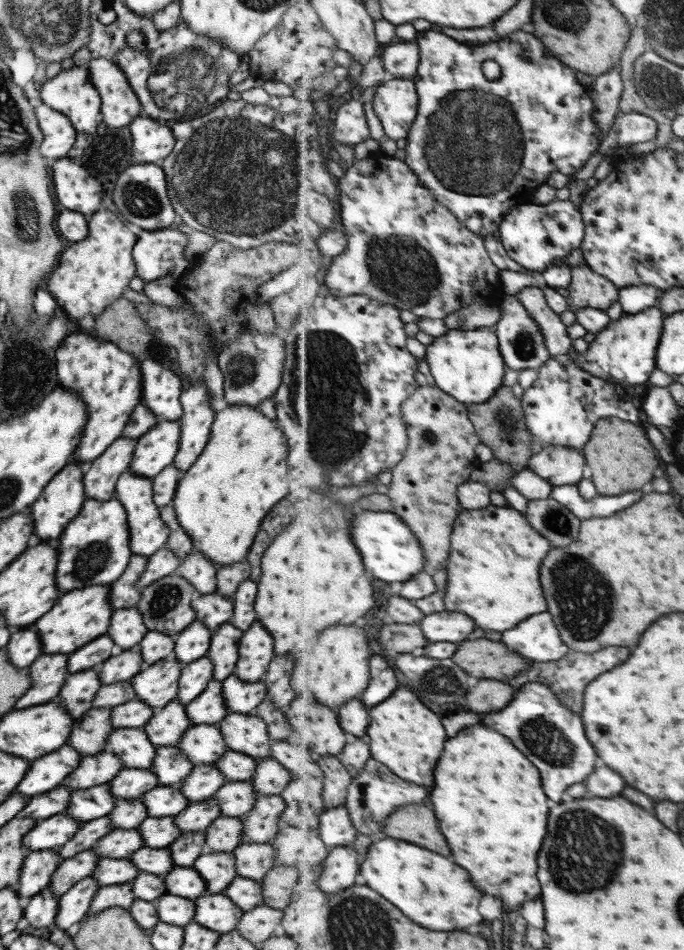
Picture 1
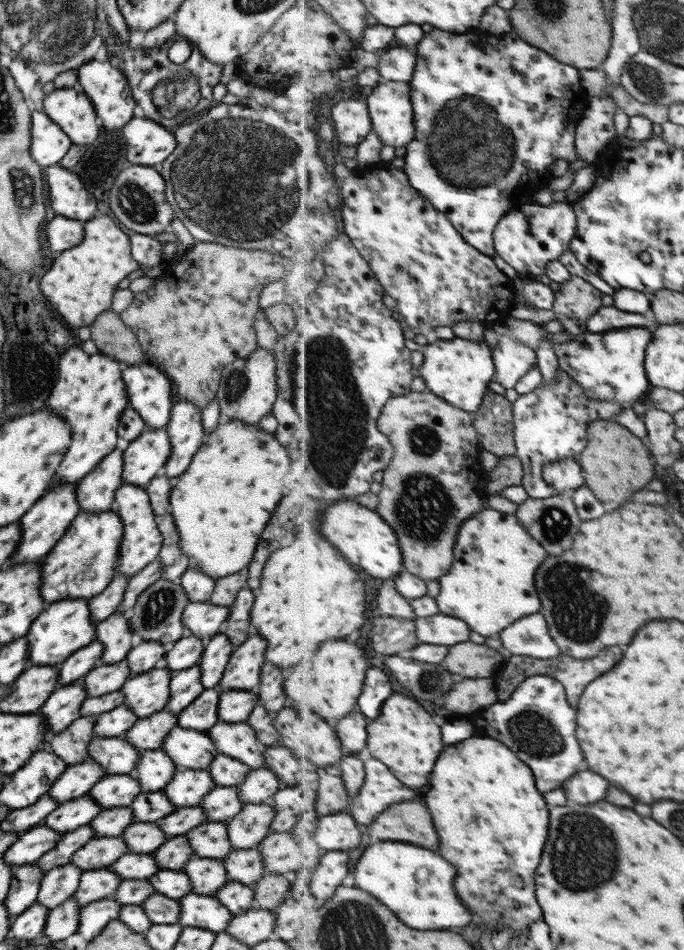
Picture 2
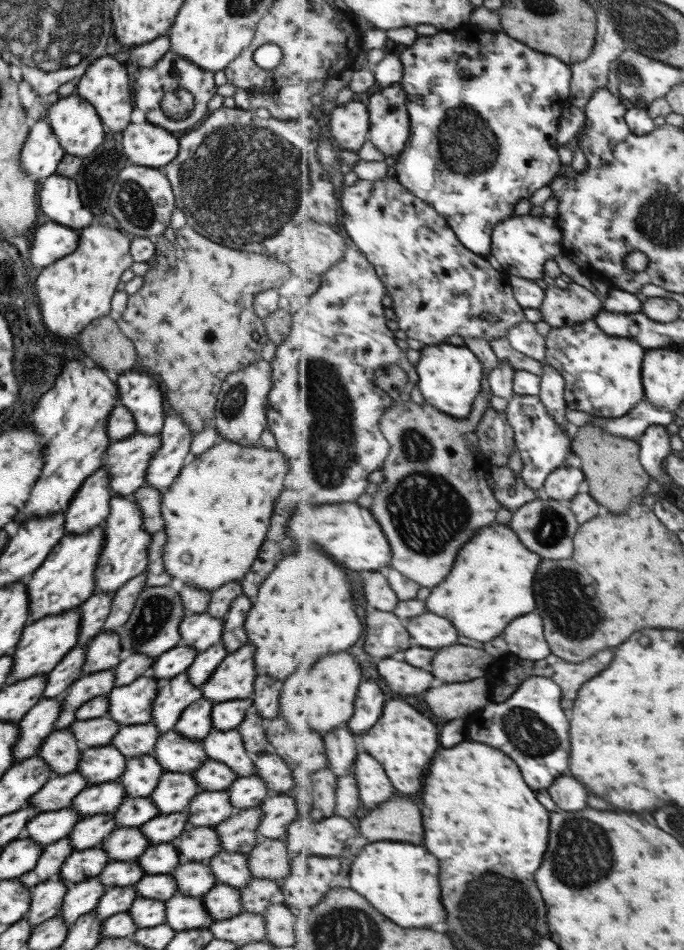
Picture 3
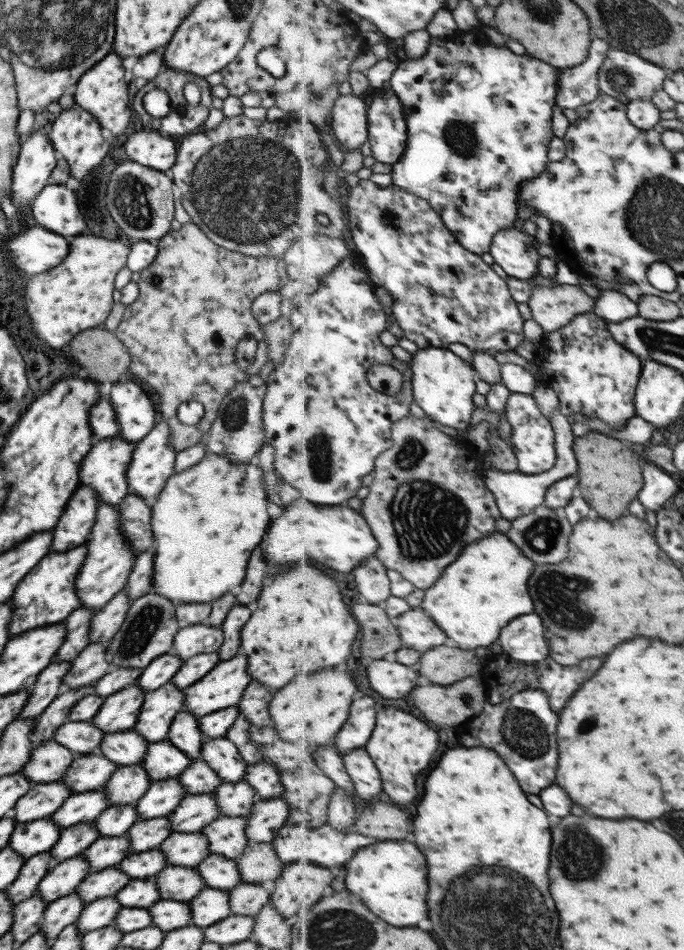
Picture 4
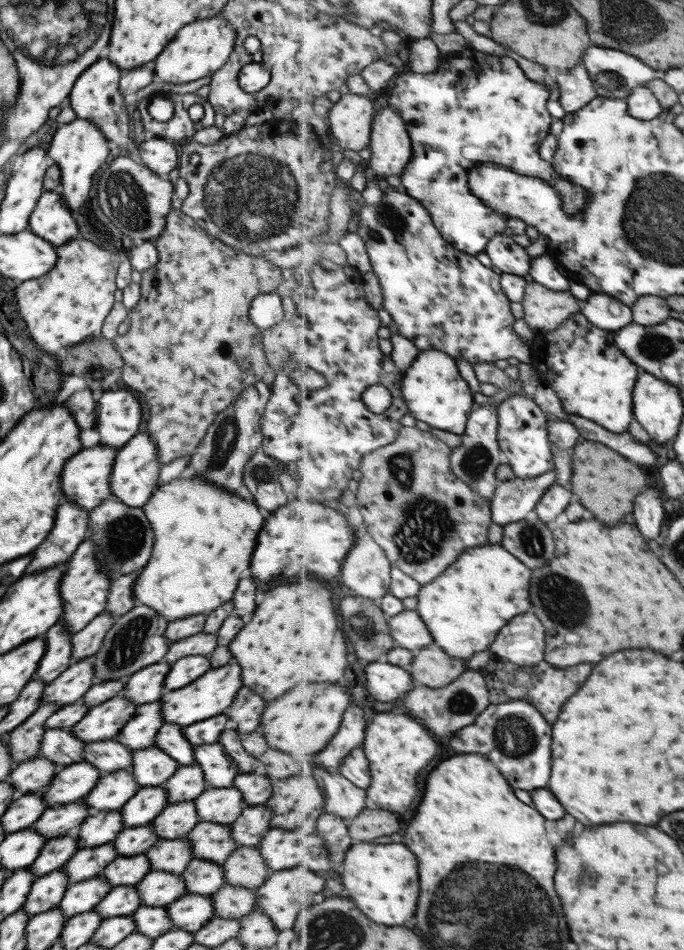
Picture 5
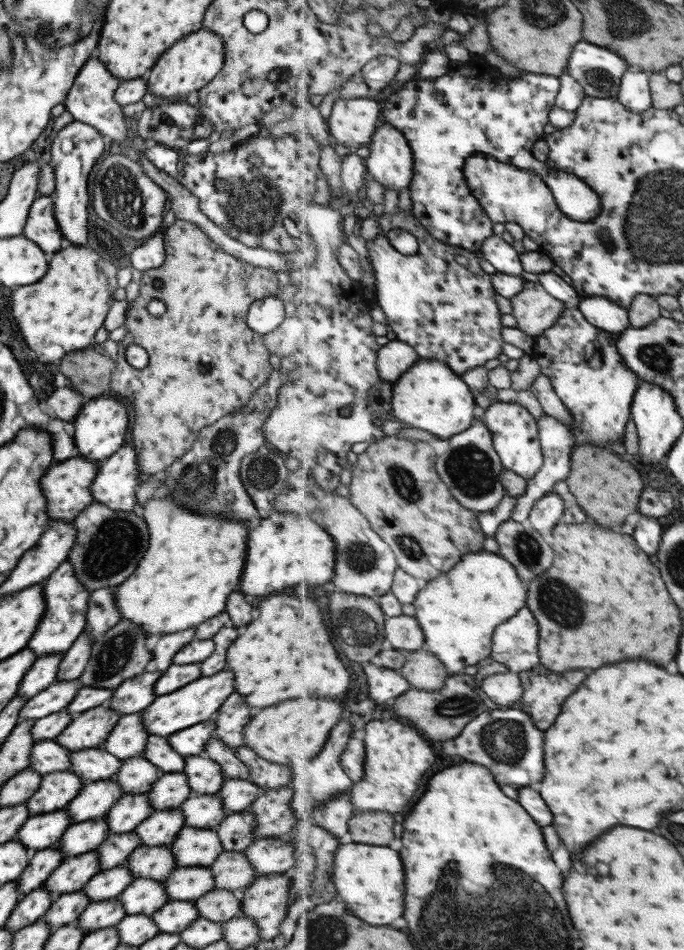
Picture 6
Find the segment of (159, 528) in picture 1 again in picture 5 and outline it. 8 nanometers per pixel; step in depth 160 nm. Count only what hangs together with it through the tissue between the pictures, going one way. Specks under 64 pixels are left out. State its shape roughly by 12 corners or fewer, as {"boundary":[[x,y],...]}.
{"boundary":[[91,539],[60,580],[59,620],[73,635],[106,607],[110,576]]}

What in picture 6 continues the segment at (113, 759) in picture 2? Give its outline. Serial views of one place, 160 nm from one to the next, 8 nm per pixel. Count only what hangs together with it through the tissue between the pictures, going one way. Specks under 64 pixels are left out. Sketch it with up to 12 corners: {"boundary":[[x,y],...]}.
{"boundary":[[73,771],[44,774],[30,816],[65,808],[82,785]]}

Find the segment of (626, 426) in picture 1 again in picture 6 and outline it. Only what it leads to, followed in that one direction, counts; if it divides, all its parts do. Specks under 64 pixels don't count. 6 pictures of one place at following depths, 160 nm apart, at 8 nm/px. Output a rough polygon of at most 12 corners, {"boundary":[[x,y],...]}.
{"boundary":[[575,448],[571,492],[609,528],[637,512],[639,470],[605,448]]}

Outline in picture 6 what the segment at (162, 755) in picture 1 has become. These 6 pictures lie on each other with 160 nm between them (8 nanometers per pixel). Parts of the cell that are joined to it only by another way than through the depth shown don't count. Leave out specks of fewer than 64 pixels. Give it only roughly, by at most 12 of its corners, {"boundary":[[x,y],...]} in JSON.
{"boundary":[[112,777],[85,782],[66,804],[72,823],[103,819],[121,795]]}

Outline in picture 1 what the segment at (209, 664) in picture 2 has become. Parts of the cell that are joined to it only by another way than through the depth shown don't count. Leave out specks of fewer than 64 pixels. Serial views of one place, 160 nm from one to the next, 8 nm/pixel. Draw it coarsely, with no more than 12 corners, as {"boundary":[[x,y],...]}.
{"boundary":[[229,622],[212,632],[205,657],[213,679],[234,672],[241,630]]}

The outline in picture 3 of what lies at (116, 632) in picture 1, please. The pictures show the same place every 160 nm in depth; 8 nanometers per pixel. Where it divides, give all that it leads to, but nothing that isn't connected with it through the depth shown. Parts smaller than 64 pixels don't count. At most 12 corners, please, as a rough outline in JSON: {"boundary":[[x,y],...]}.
{"boundary":[[100,631],[85,647],[81,676],[117,667],[116,632]]}

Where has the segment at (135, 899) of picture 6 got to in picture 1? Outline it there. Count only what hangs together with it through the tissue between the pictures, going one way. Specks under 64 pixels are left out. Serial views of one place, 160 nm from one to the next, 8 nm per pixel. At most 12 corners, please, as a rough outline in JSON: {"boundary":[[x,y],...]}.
{"boundary":[[229,852],[201,854],[193,868],[217,894],[235,876]]}

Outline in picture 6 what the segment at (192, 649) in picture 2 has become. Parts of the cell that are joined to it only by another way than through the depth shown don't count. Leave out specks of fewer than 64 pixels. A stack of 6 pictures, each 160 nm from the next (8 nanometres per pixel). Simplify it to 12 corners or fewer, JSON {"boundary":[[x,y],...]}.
{"boundary":[[142,672],[112,690],[109,704],[133,714],[153,702],[159,672]]}

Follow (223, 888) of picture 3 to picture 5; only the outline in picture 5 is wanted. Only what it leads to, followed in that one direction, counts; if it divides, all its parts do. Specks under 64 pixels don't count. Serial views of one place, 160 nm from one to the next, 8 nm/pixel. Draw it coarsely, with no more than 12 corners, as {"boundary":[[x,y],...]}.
{"boundary":[[210,895],[166,906],[173,928],[194,933],[214,916]]}

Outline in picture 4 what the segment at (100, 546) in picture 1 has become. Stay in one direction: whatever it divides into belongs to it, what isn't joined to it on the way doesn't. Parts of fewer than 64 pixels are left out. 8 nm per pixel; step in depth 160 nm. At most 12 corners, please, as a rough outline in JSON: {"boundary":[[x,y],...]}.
{"boundary":[[85,544],[43,556],[16,584],[7,640],[81,606]]}

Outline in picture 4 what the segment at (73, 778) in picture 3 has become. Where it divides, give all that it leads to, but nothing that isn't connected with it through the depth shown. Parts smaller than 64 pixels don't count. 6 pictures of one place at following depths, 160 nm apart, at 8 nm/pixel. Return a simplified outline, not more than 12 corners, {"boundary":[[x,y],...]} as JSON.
{"boundary":[[61,780],[32,783],[14,823],[51,816],[70,794]]}

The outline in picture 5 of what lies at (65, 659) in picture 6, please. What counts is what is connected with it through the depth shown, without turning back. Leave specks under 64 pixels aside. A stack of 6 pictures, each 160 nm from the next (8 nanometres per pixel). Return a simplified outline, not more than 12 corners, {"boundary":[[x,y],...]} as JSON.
{"boundary":[[108,612],[70,636],[70,664],[93,657],[113,625]]}

